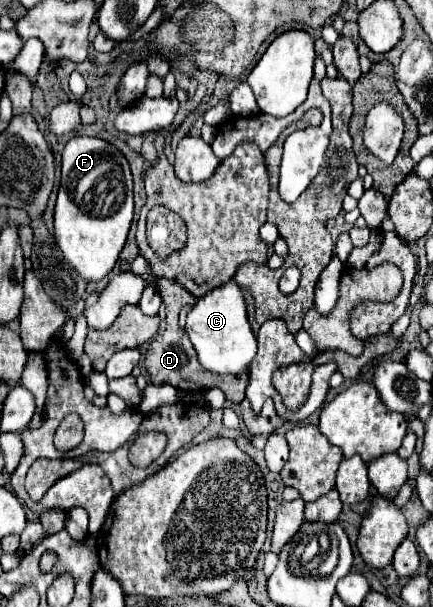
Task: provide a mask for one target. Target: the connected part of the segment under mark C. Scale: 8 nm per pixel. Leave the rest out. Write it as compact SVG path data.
M235 279L213 289L195 303L195 307L187 315L185 331L199 355L201 365L213 373L237 375L241 371L247 371L257 353L257 339L247 319L245 297Z

